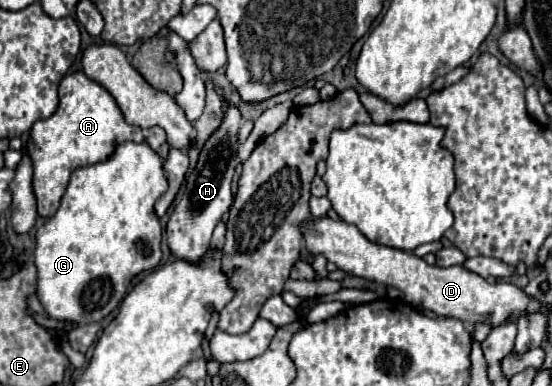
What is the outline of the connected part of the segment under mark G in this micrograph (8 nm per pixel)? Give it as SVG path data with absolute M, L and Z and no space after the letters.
M124 141L114 145L114 153L94 165L78 167L60 209L36 231L34 263L38 269L38 299L46 313L56 321L74 321L88 325L102 321L110 311L118 307L130 287L130 279L146 269L154 269L160 263L160 237L162 227L154 213L156 199L166 191L168 181L162 171L162 159L150 145Z

